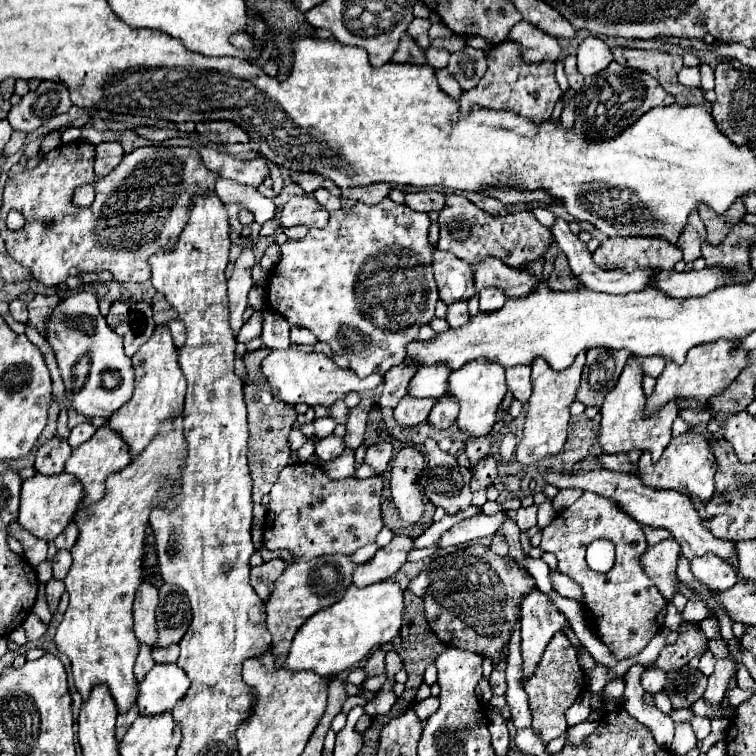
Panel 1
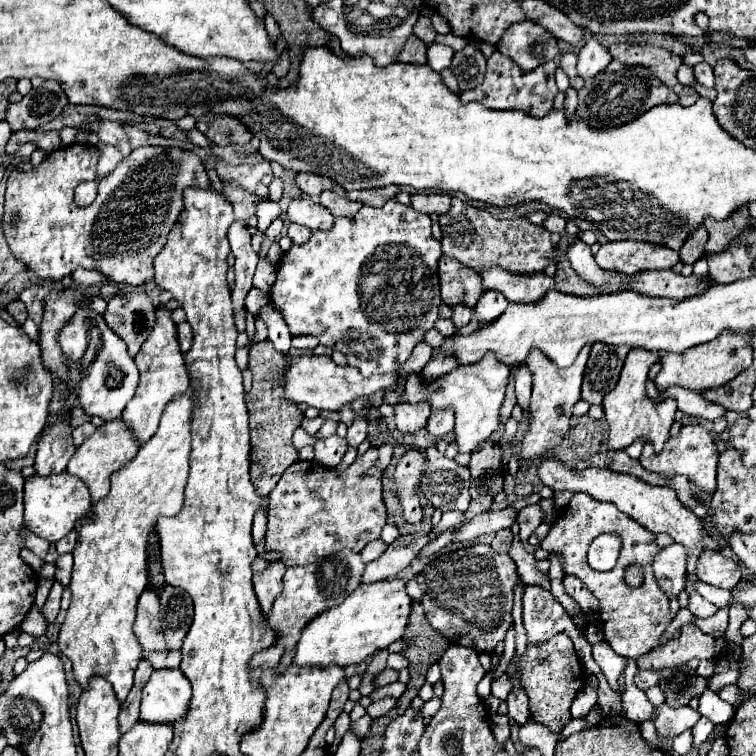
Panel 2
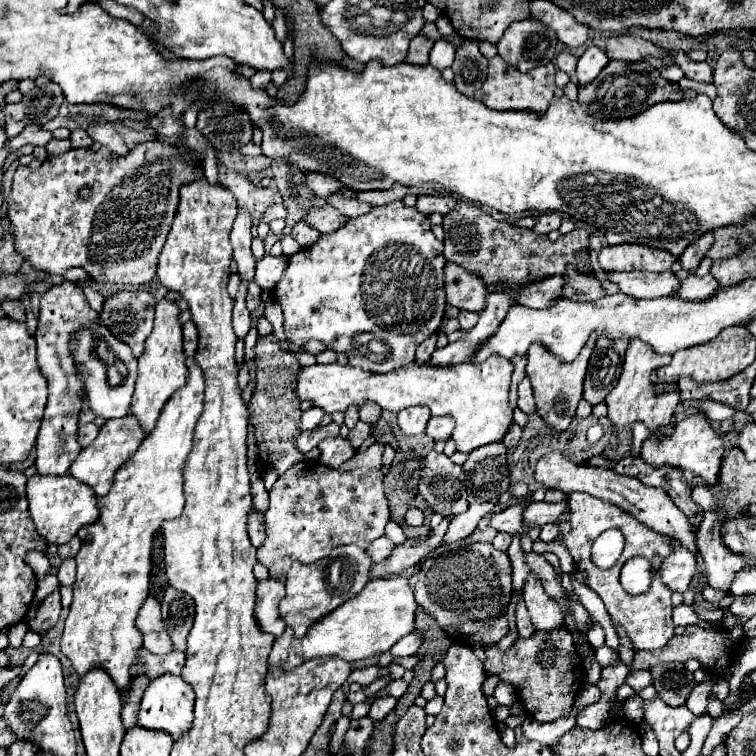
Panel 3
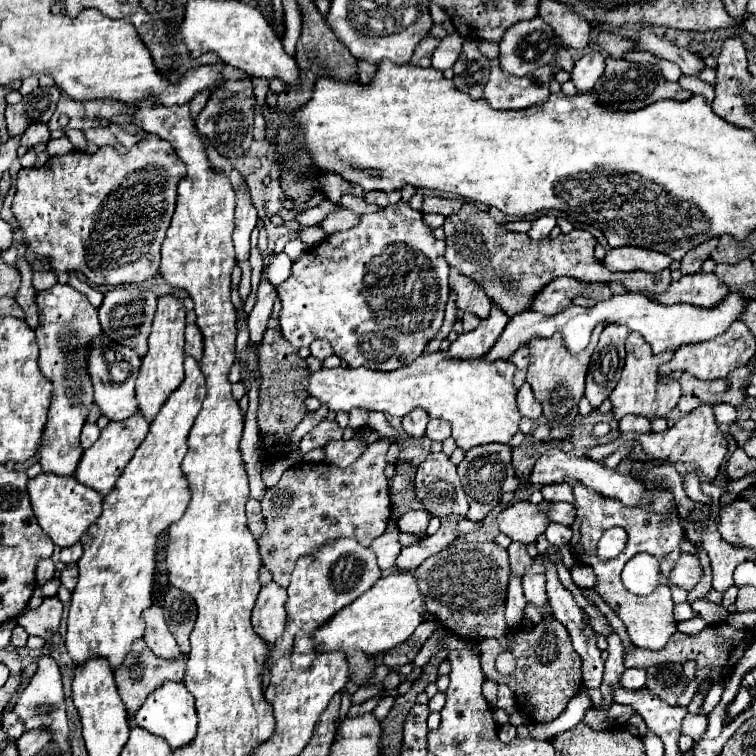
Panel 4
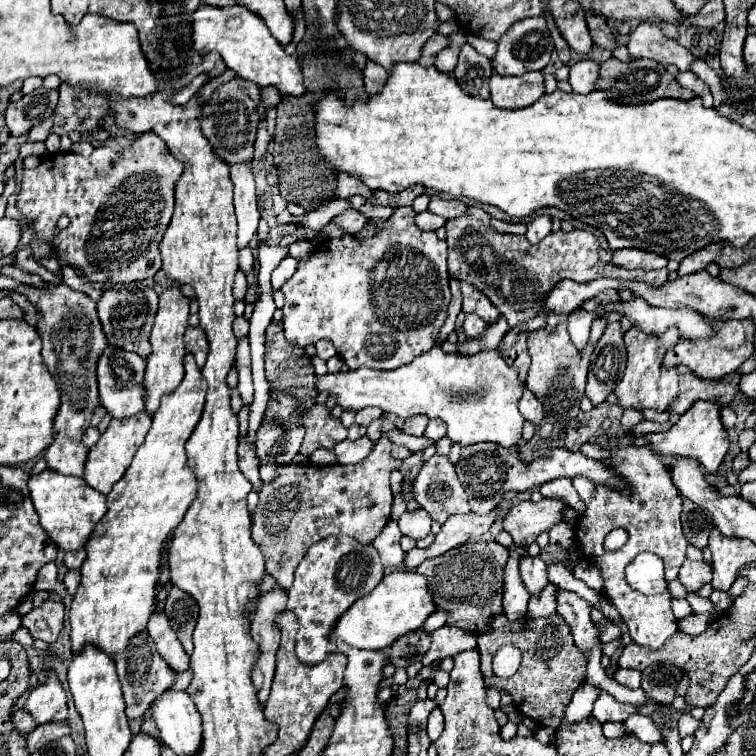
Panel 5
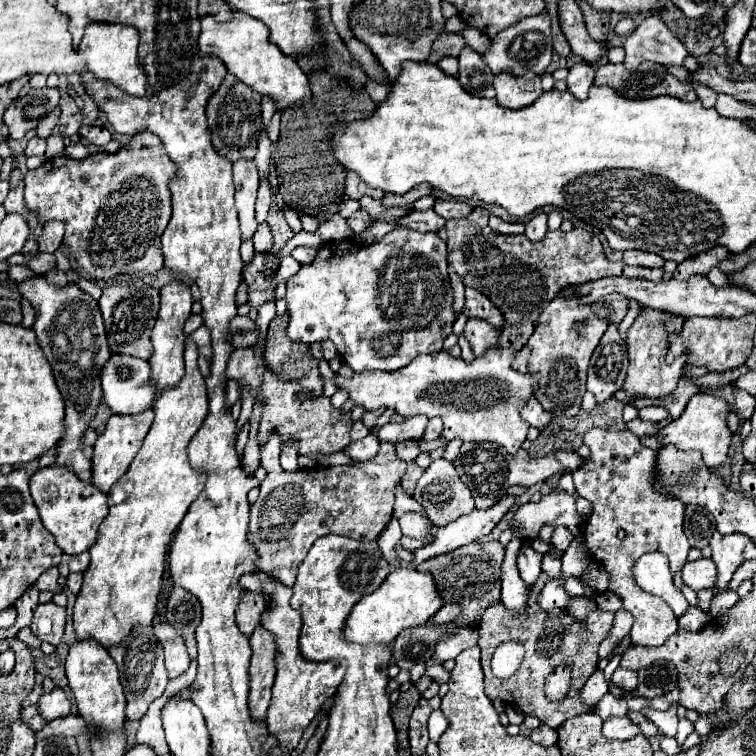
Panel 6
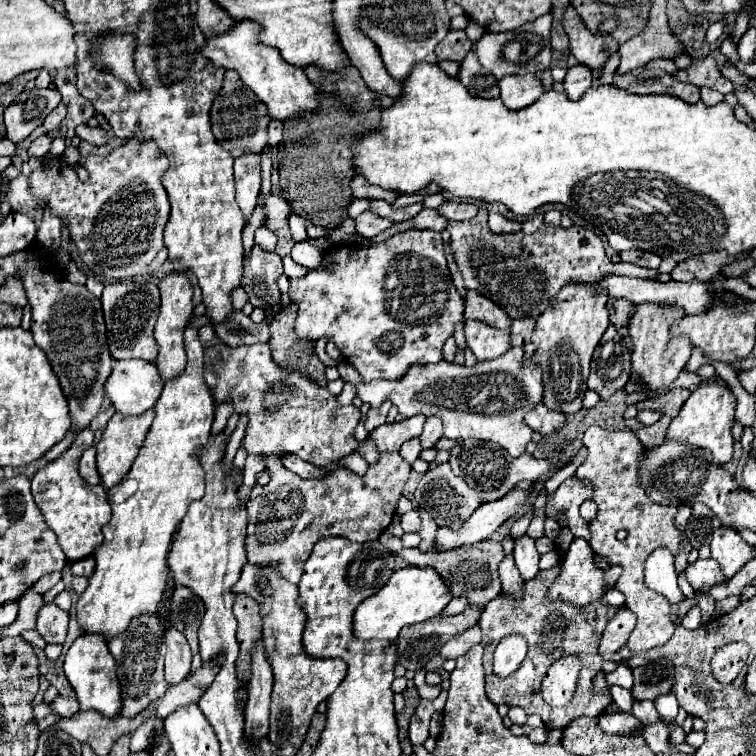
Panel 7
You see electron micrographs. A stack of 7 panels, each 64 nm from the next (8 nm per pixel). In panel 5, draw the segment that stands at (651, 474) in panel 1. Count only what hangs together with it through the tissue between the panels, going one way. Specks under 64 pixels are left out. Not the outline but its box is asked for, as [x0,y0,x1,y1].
[580,400,730,474]

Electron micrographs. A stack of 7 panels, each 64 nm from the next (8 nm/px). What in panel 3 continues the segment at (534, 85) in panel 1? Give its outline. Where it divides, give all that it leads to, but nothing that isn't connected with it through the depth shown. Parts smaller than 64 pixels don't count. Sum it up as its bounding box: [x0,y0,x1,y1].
[474,56,556,114]

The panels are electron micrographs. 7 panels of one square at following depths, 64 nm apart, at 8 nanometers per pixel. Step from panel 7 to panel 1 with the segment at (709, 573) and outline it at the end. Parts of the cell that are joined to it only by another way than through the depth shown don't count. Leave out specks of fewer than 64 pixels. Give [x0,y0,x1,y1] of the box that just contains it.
[642,538,680,600]

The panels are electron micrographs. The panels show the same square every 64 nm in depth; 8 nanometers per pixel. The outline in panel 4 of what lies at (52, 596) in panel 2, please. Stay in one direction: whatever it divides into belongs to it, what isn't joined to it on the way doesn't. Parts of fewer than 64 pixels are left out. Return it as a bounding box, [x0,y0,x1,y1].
[18,596,62,640]

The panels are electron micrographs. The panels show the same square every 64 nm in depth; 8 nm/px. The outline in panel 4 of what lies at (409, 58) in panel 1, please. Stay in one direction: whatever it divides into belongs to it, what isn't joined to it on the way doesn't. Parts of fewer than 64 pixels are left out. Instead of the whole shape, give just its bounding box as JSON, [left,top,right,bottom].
[412,36,440,68]

